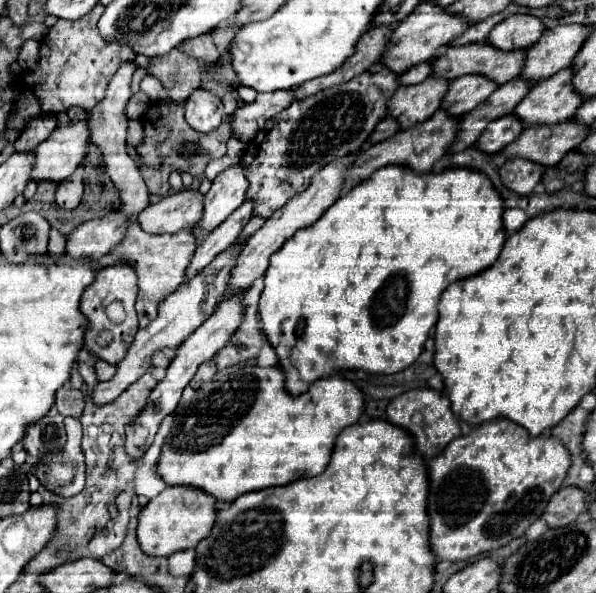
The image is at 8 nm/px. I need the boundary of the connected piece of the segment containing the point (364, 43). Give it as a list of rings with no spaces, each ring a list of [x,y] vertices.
[[[376,27],[372,31],[366,31],[364,37],[360,37],[360,41],[356,43],[352,57],[348,57],[348,61],[344,61],[344,65],[340,65],[336,73],[328,73],[328,77],[316,77],[316,81],[308,81],[308,85],[296,87],[294,89],[296,99],[306,99],[318,91],[348,83],[352,77],[364,71],[370,71],[380,61],[380,55],[384,53],[390,31],[392,31],[390,27]]]

